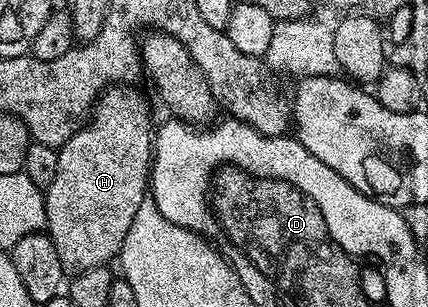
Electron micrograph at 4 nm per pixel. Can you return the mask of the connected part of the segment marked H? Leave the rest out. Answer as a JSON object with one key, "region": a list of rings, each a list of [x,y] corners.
{"region":[[[113,86],[100,93],[86,126],[79,128],[58,150],[58,174],[54,174],[54,182],[50,182],[44,192],[48,219],[46,231],[68,274],[94,270],[94,266],[105,266],[115,261],[138,206],[150,192],[154,155],[152,112],[142,93],[127,92],[126,89]]]}

